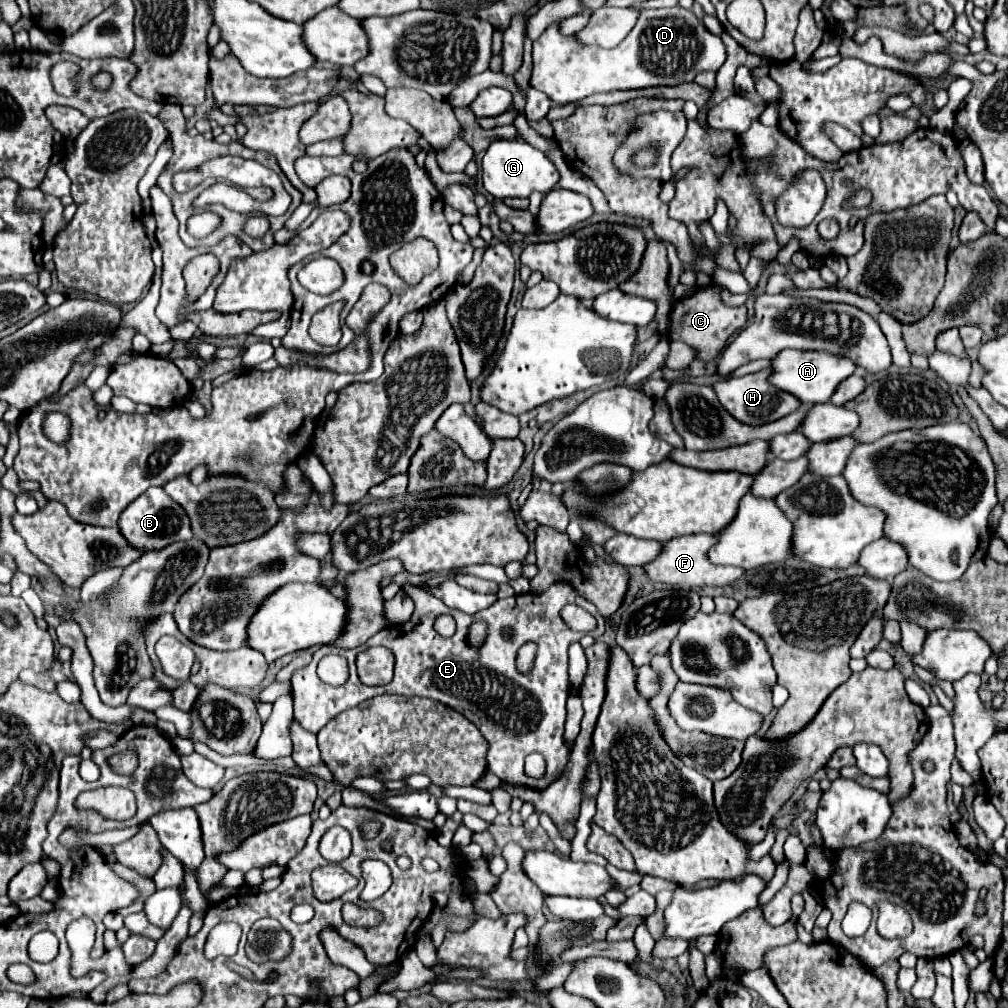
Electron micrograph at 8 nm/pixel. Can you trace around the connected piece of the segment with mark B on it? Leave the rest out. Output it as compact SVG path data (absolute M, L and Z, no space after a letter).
M154 486L150 490L146 490L142 496L138 496L138 502L132 502L124 512L122 518L118 522L122 534L126 536L126 540L132 546L138 546L140 550L148 552L148 550L160 550L172 542L178 540L190 540L192 534L192 526L190 526L190 518L186 514L186 510L174 502L164 488Z

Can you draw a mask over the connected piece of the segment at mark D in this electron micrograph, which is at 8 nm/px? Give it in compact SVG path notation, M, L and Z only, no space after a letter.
M680 6L644 10L630 36L610 50L582 44L574 36L560 34L558 28L560 22L550 24L534 42L534 70L530 78L530 86L546 92L558 106L578 102L598 92L694 82L698 74L716 72L726 60L726 50L720 36L710 34L706 26L692 14L692 10Z

